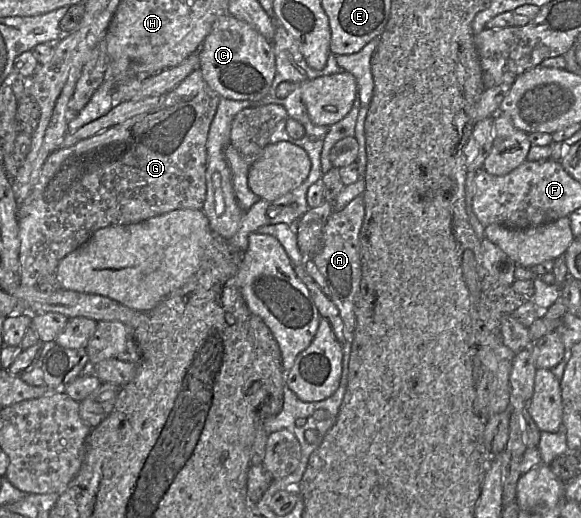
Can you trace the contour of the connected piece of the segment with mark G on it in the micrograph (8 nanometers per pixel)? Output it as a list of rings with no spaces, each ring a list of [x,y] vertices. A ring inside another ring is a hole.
[[[198,69],[163,95],[161,103],[153,110],[73,146],[53,151],[44,163],[33,191],[18,210],[20,285],[33,287],[41,277],[56,273],[59,262],[101,228],[135,224],[178,209],[203,210],[206,144],[221,98],[209,87]]]

